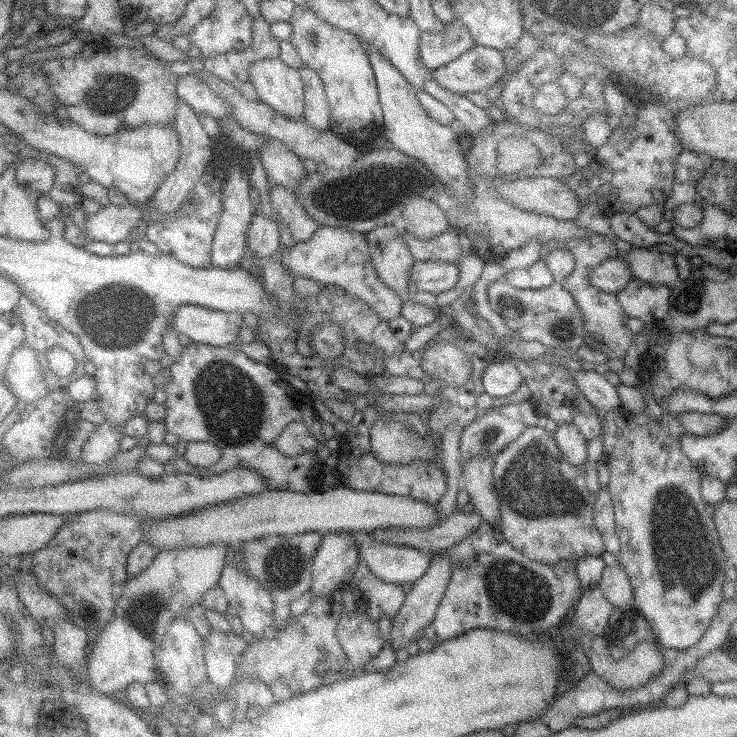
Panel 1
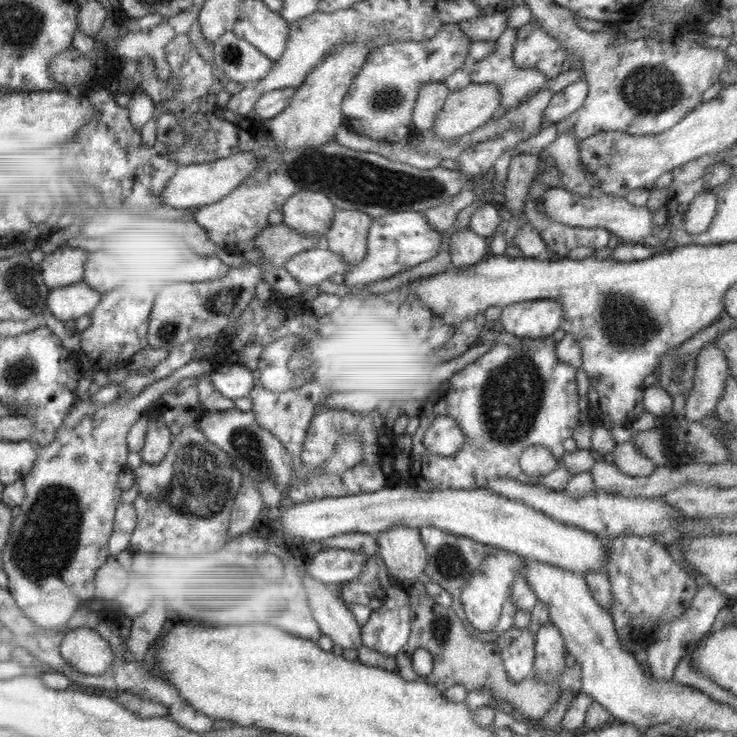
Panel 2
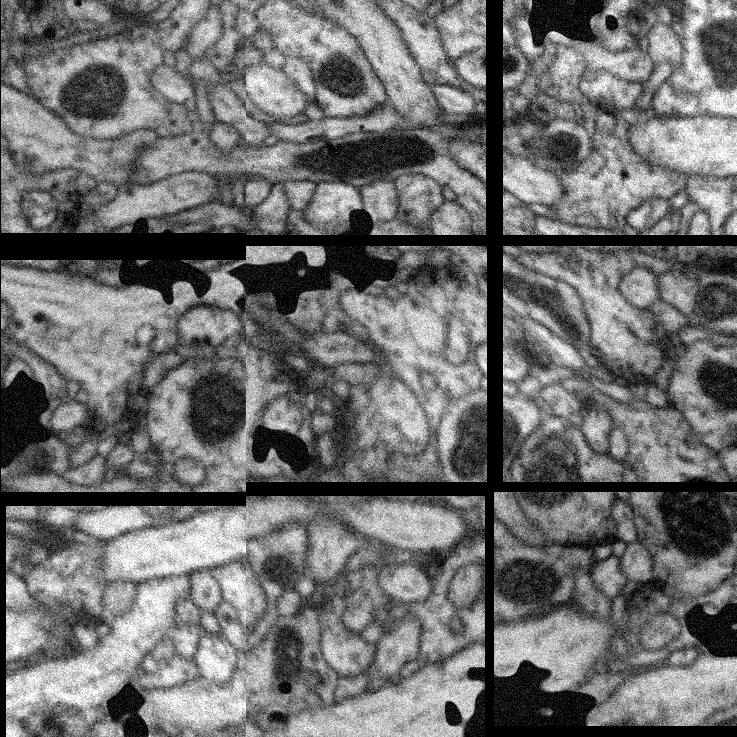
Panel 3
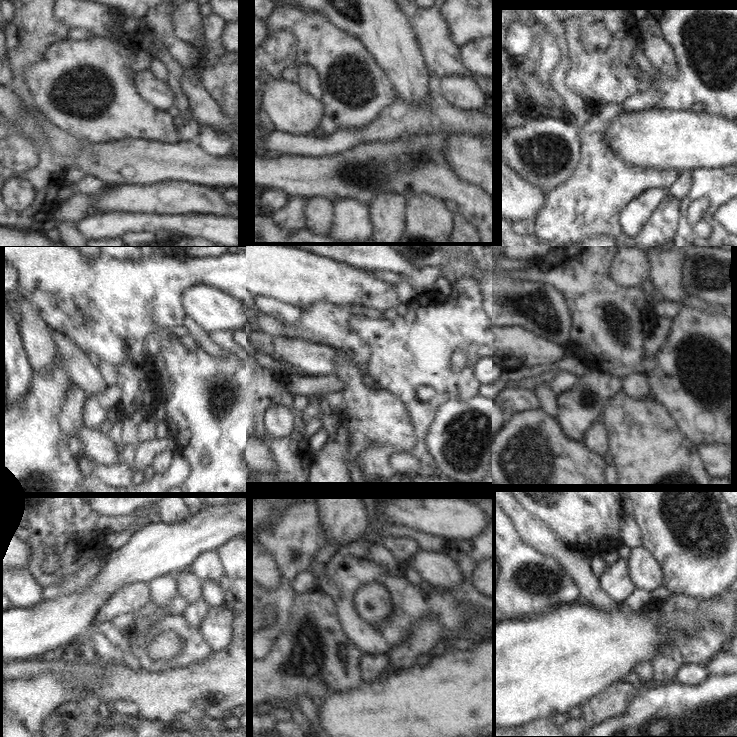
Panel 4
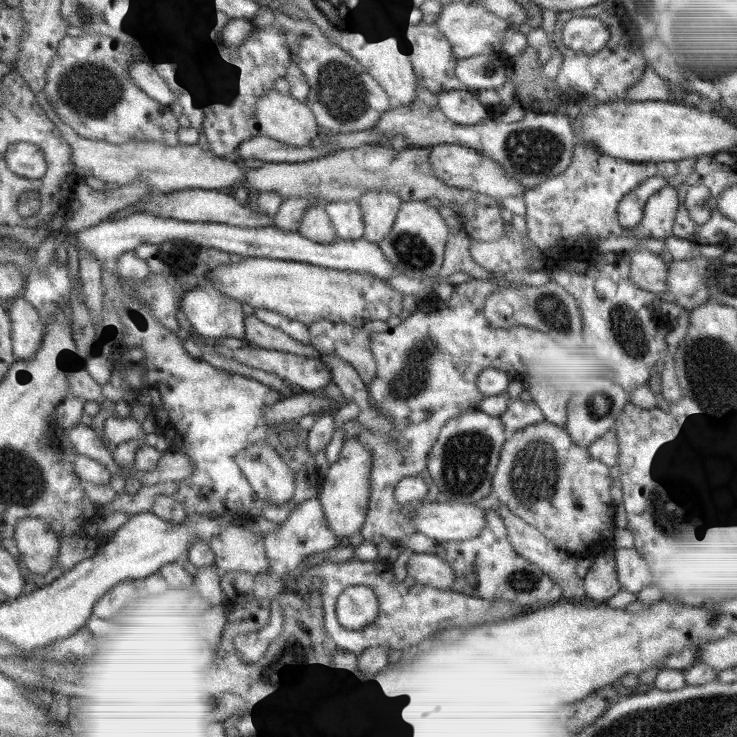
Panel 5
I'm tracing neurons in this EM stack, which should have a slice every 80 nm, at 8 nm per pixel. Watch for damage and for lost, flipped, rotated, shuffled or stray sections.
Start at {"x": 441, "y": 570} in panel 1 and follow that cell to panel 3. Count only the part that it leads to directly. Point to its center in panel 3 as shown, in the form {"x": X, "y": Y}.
{"x": 393, "y": 652}

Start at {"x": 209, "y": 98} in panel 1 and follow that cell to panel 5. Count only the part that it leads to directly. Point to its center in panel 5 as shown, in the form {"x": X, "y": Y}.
{"x": 143, "y": 75}

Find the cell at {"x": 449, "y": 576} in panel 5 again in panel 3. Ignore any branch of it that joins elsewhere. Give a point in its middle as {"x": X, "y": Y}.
{"x": 407, "y": 583}

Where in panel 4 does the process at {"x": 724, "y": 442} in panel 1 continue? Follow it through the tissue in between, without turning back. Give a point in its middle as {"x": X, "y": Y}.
{"x": 718, "y": 459}

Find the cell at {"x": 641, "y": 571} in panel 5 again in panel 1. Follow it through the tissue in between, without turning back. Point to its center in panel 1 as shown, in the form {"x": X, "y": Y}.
{"x": 615, "y": 585}

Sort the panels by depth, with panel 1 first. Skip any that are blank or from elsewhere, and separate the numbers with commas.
1, 2, 3, 4, 5

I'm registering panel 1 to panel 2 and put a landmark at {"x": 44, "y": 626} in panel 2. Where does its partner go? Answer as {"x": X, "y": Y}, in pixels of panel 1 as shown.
{"x": 683, "y": 642}

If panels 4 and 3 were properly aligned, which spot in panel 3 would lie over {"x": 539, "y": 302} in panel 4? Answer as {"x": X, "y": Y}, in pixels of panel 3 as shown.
{"x": 555, "y": 298}

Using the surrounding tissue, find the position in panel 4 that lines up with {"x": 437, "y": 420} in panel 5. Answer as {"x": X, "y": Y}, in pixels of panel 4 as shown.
{"x": 431, "y": 402}

